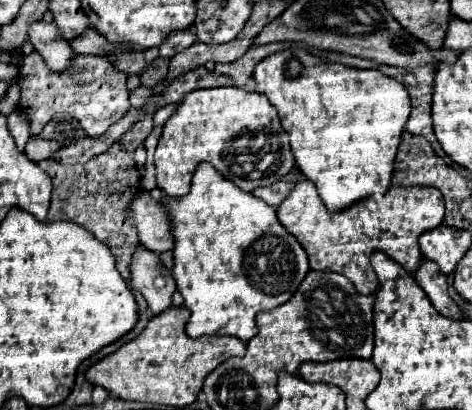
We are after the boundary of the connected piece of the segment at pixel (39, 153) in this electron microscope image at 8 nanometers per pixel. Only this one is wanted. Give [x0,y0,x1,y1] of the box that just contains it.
[25,135,59,163]

